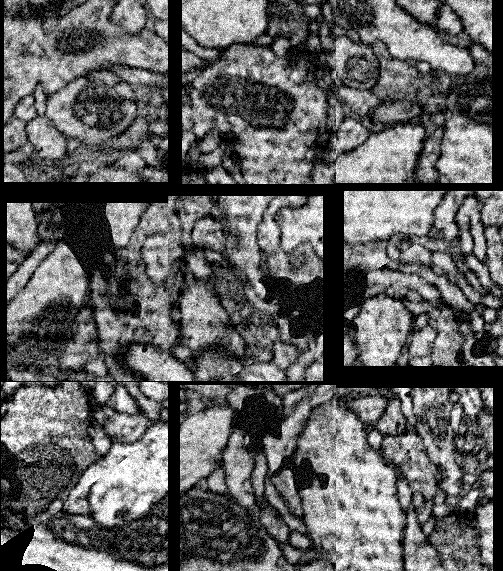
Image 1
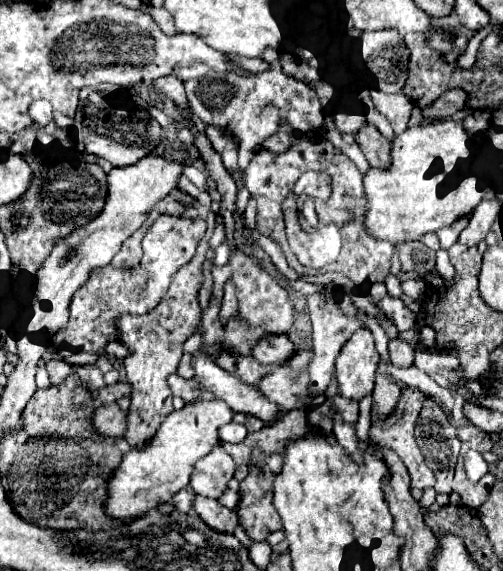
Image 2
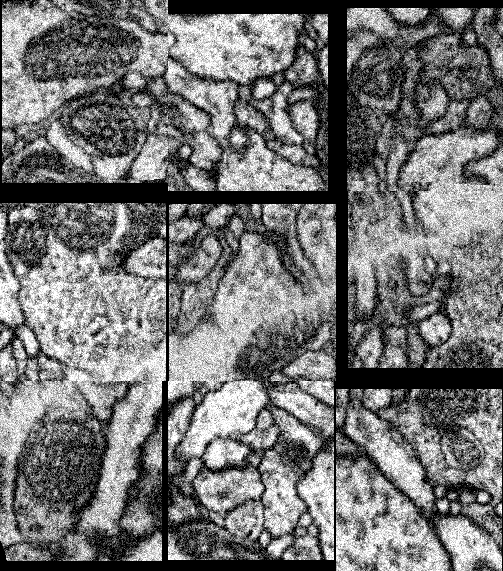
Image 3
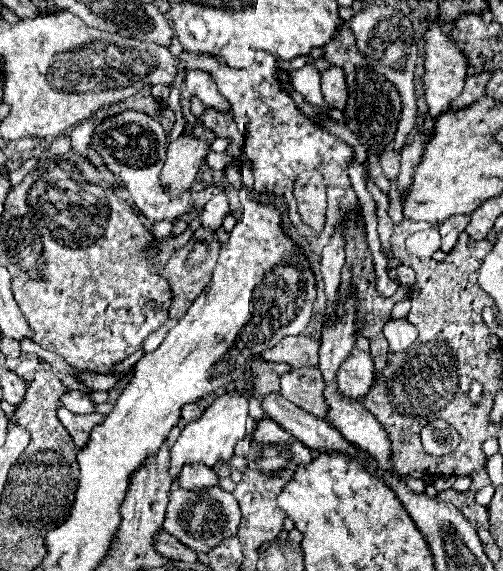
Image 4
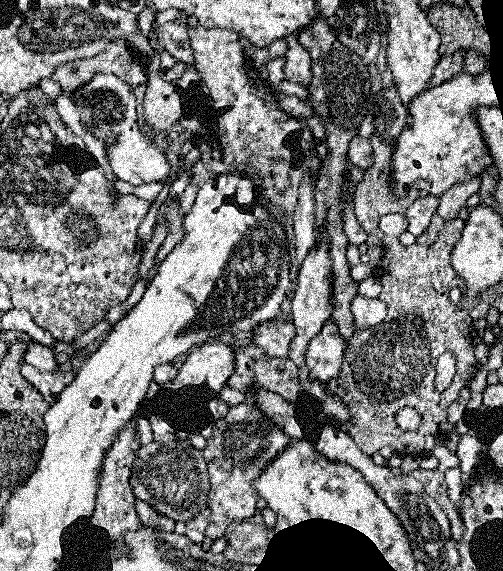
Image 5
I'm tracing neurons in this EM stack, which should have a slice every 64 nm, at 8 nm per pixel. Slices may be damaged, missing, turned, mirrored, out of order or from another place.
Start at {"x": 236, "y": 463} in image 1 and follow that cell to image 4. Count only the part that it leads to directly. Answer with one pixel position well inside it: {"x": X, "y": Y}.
{"x": 193, "y": 477}

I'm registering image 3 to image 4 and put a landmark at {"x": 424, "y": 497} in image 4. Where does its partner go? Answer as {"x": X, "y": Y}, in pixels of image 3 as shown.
{"x": 447, "y": 510}

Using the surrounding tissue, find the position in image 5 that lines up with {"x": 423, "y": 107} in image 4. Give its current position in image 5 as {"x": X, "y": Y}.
{"x": 391, "y": 87}

